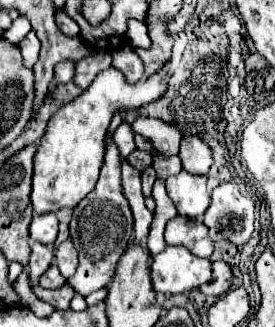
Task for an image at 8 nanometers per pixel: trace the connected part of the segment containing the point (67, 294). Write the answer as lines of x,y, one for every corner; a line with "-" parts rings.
68,284
62,286
62,288
58,288
58,290
46,290
42,286
32,286
32,292
40,300
52,304
56,310
66,310
68,304
70,304
70,300
72,300
72,296
74,296
74,292
70,292
70,286

